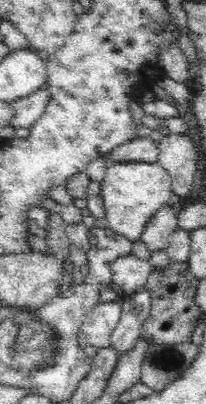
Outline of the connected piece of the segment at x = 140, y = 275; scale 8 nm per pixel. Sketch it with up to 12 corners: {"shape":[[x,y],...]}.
{"shape":[[134,254],[115,258],[111,285],[138,292],[150,263]]}

